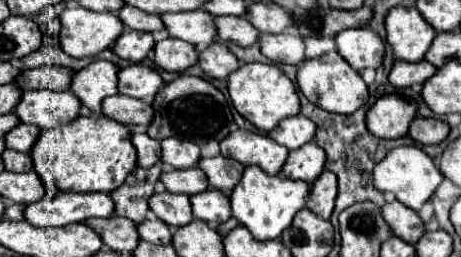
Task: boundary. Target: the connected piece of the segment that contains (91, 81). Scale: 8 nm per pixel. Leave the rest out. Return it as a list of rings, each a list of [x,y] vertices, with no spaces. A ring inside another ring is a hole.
[[[96,59],[88,67],[76,71],[70,83],[70,91],[84,107],[100,111],[102,99],[118,93],[118,71],[114,63]]]

